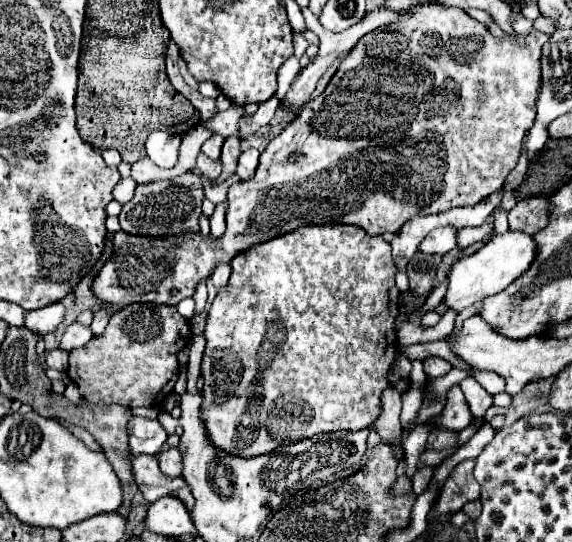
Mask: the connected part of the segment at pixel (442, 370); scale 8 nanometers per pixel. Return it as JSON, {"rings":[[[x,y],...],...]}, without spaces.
{"rings":[[[427,357],[427,359],[423,359],[423,369],[429,379],[437,379],[451,371],[451,363],[441,357]]]}

